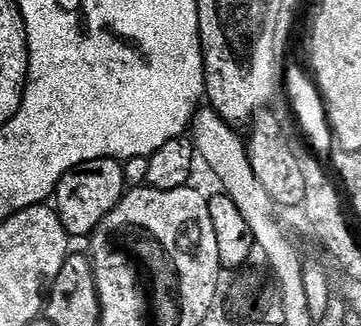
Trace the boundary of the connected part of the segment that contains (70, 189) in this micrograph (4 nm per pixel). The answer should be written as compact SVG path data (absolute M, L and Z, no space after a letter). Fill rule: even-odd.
M113 157L91 159L61 176L55 194L55 208L70 238L88 238L107 219L109 212L127 192L125 166Z

